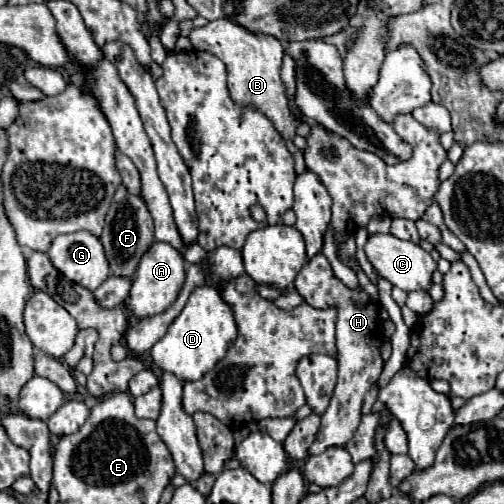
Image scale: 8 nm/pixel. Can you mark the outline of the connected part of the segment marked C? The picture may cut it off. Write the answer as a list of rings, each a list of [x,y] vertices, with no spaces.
[[[370,234],[368,240],[366,240],[366,244],[364,244],[364,252],[366,252],[368,262],[374,266],[374,270],[382,278],[386,278],[392,286],[398,286],[398,288],[402,288],[406,292],[428,290],[430,288],[432,272],[436,268],[436,262],[418,244],[400,240],[400,238],[392,236],[392,234]]]

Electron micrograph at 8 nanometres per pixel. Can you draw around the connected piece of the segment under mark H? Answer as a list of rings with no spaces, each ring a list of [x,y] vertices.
[[[322,252],[308,260],[304,270],[296,276],[294,286],[306,304],[320,310],[326,310],[330,306],[338,308],[338,324],[336,324],[338,384],[334,388],[330,406],[322,414],[322,426],[316,434],[316,440],[310,446],[310,454],[320,454],[328,446],[344,446],[352,438],[362,418],[360,410],[364,404],[364,396],[376,384],[382,372],[384,360],[382,360],[380,348],[384,342],[384,334],[382,334],[382,322],[380,322],[380,306],[370,300],[370,294],[362,286],[358,290],[350,290],[348,286],[344,286],[334,276],[332,266]]]

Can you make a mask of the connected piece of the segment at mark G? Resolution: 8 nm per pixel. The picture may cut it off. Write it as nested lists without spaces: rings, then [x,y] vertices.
[[[86,230],[58,236],[46,254],[56,270],[88,290],[96,290],[110,276],[100,238]]]

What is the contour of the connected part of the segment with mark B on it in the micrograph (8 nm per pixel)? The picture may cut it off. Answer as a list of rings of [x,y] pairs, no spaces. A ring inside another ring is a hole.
[[[230,18],[208,22],[204,28],[192,28],[188,38],[196,50],[212,52],[226,64],[230,98],[238,106],[254,106],[274,124],[274,128],[280,132],[284,140],[292,140],[296,136],[296,128],[302,124],[302,120],[296,114],[292,114],[290,108],[292,100],[288,98],[286,94],[288,88],[280,78],[282,56],[284,56],[284,48],[280,40],[266,34],[252,34],[242,26],[238,26],[236,22],[232,22]]]

